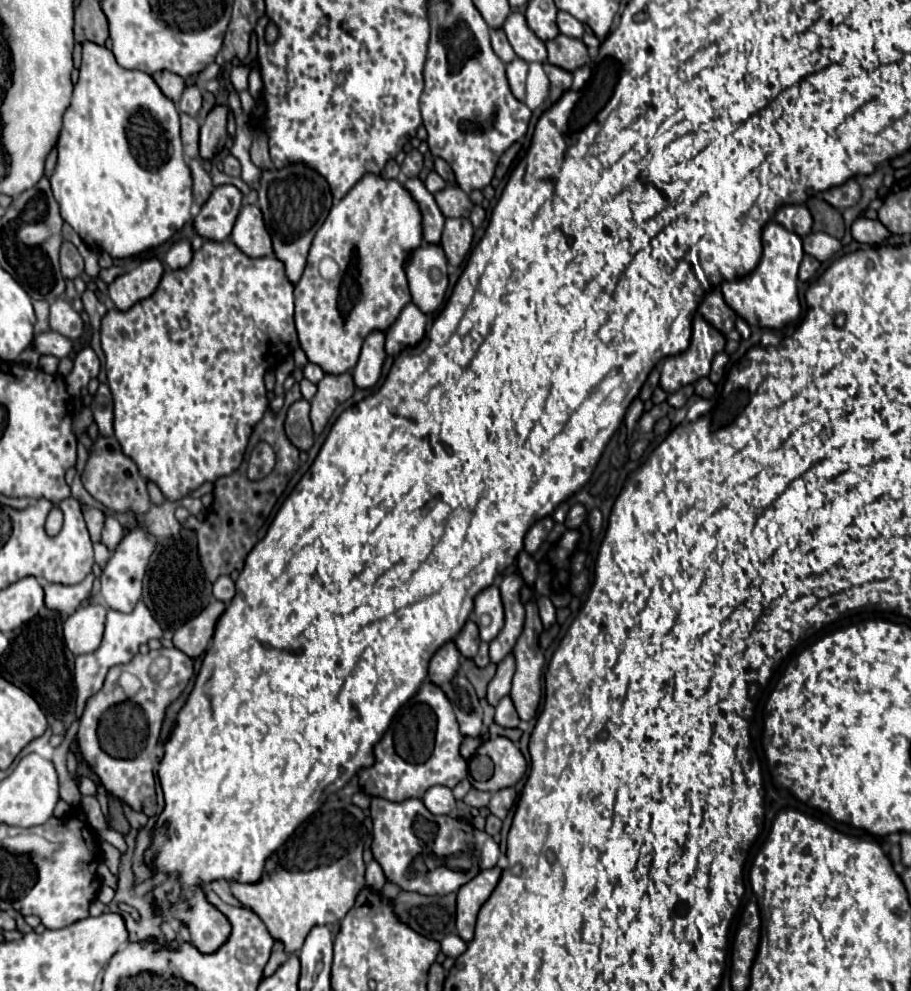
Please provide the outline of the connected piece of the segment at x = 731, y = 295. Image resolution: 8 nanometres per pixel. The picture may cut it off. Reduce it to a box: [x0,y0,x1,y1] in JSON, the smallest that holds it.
[721,221,803,329]

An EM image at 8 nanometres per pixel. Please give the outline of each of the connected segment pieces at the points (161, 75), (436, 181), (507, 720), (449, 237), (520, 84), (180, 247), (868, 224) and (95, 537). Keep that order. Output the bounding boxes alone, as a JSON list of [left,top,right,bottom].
[[153,71,185,103],[425,171,447,193],[495,697,519,727],[441,219,473,265],[507,57,527,101],[165,241,193,269],[851,217,891,247],[83,505,105,541]]

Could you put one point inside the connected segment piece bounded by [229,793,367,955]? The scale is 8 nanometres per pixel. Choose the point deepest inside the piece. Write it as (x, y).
(314, 878)

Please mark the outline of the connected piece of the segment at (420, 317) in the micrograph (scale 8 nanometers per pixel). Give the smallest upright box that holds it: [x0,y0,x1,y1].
[385,303,427,355]

